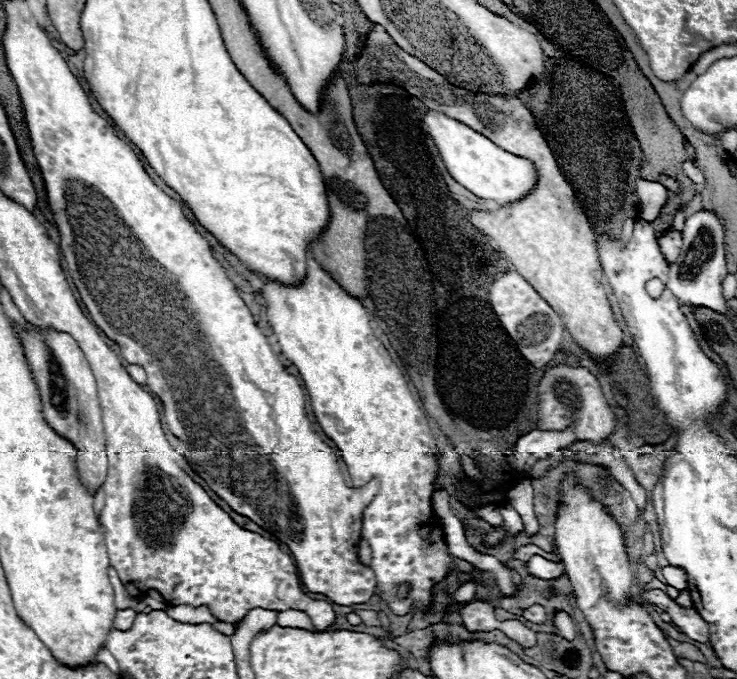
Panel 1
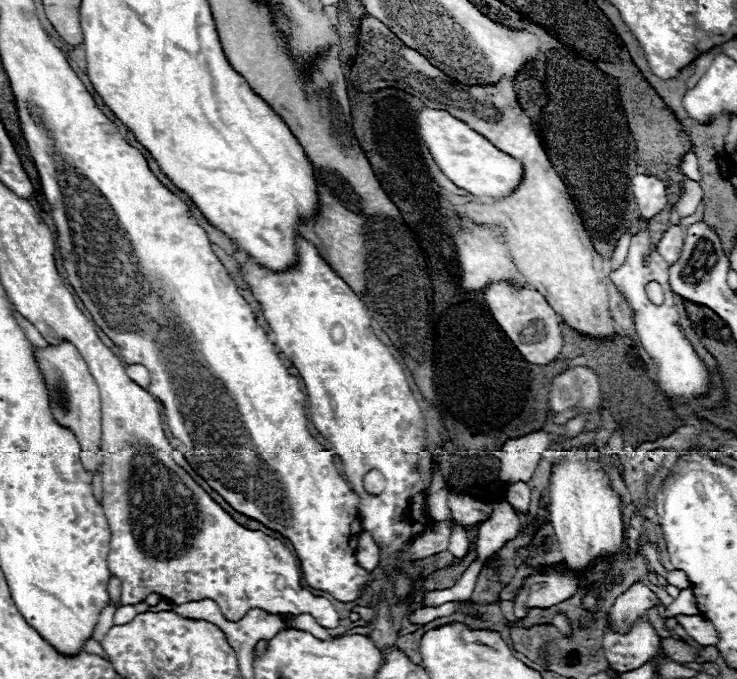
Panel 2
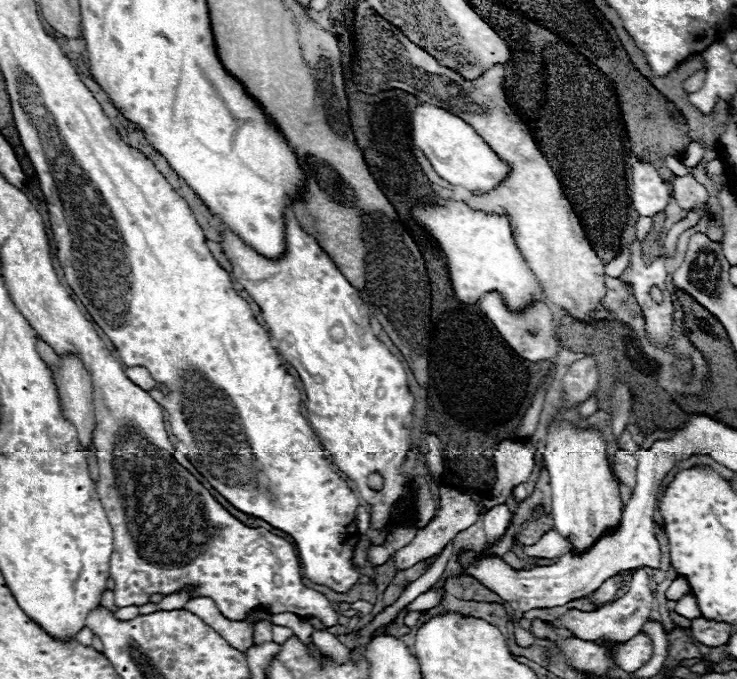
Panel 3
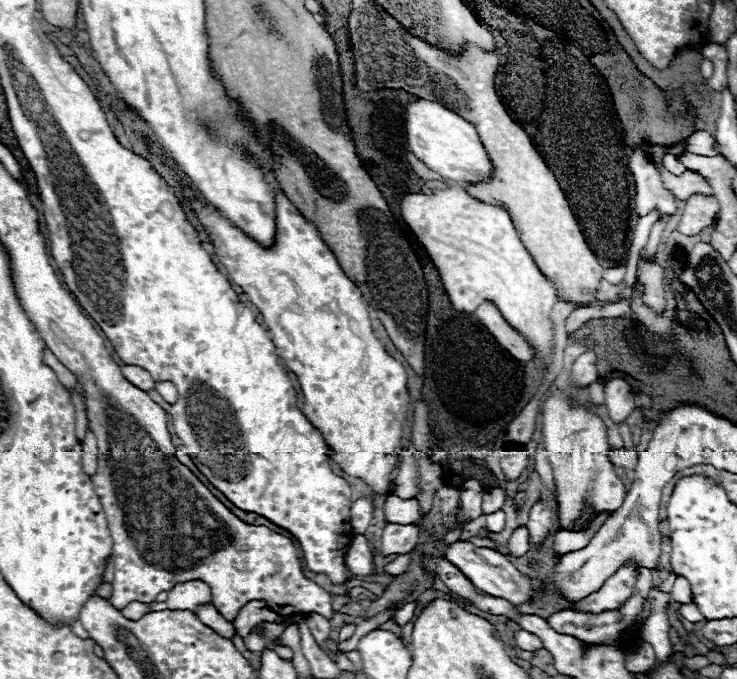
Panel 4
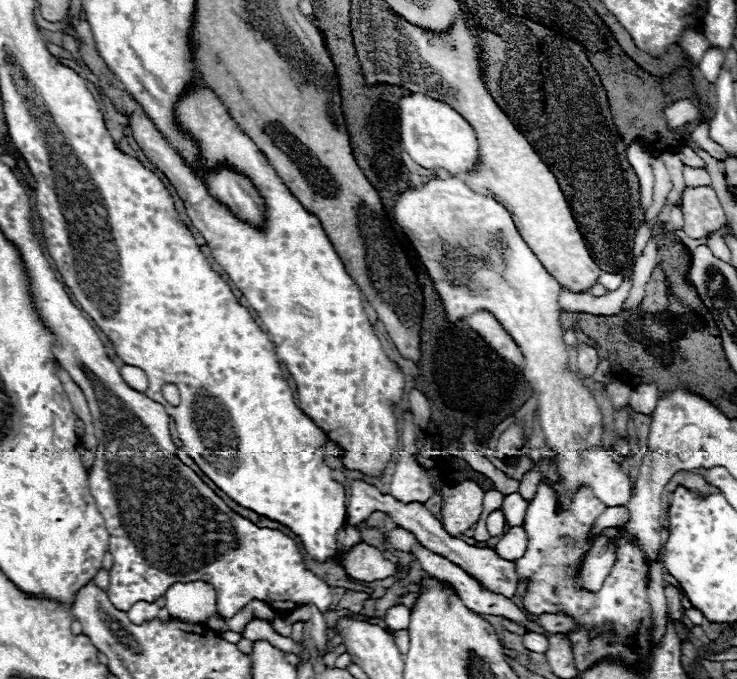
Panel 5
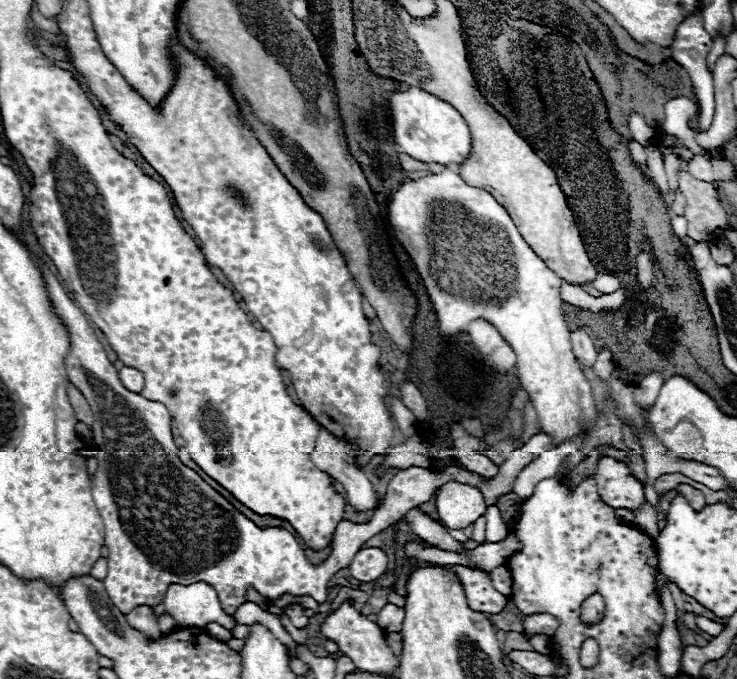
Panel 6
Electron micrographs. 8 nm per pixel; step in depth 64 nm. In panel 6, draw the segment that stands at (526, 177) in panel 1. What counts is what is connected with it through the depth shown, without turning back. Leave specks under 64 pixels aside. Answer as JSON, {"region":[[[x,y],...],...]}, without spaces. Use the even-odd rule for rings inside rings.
{"region":[[[410,86],[406,92],[392,92],[388,96],[388,104],[392,114],[394,142],[400,152],[422,162],[438,164],[460,164],[470,154],[470,128],[452,104],[414,86]]]}

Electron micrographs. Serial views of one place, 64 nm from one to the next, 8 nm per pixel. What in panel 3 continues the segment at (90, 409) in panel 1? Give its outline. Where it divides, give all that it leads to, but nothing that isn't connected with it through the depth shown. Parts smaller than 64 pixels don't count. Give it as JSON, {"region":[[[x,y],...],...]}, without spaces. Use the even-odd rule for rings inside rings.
{"region":[[[62,358],[62,370],[52,370],[58,384],[60,400],[68,420],[78,432],[78,442],[88,452],[92,430],[94,430],[94,406],[92,406],[92,384],[78,358]]]}

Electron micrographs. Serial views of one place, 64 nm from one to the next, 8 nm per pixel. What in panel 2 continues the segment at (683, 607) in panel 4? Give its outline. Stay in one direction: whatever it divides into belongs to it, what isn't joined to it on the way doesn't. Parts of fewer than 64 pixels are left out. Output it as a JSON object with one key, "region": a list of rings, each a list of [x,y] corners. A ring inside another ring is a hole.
{"region":[[[684,588],[680,592],[680,596],[670,604],[670,608],[666,610],[666,618],[674,617],[675,614],[686,614],[686,616],[694,616],[698,614],[698,606],[696,606],[696,600],[694,600],[694,594],[690,588]]]}

